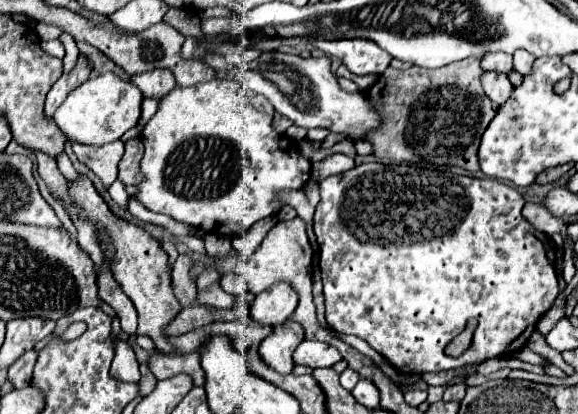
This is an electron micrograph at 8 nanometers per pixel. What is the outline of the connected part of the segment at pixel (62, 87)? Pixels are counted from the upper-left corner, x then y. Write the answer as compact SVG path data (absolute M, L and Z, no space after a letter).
M81 55L77 59L75 69L69 75L61 75L53 87L47 93L47 101L45 101L45 117L53 119L53 111L57 111L57 107L65 101L65 97L69 95L69 91L77 89L83 81L87 81L91 75L91 69L87 67L87 59Z

